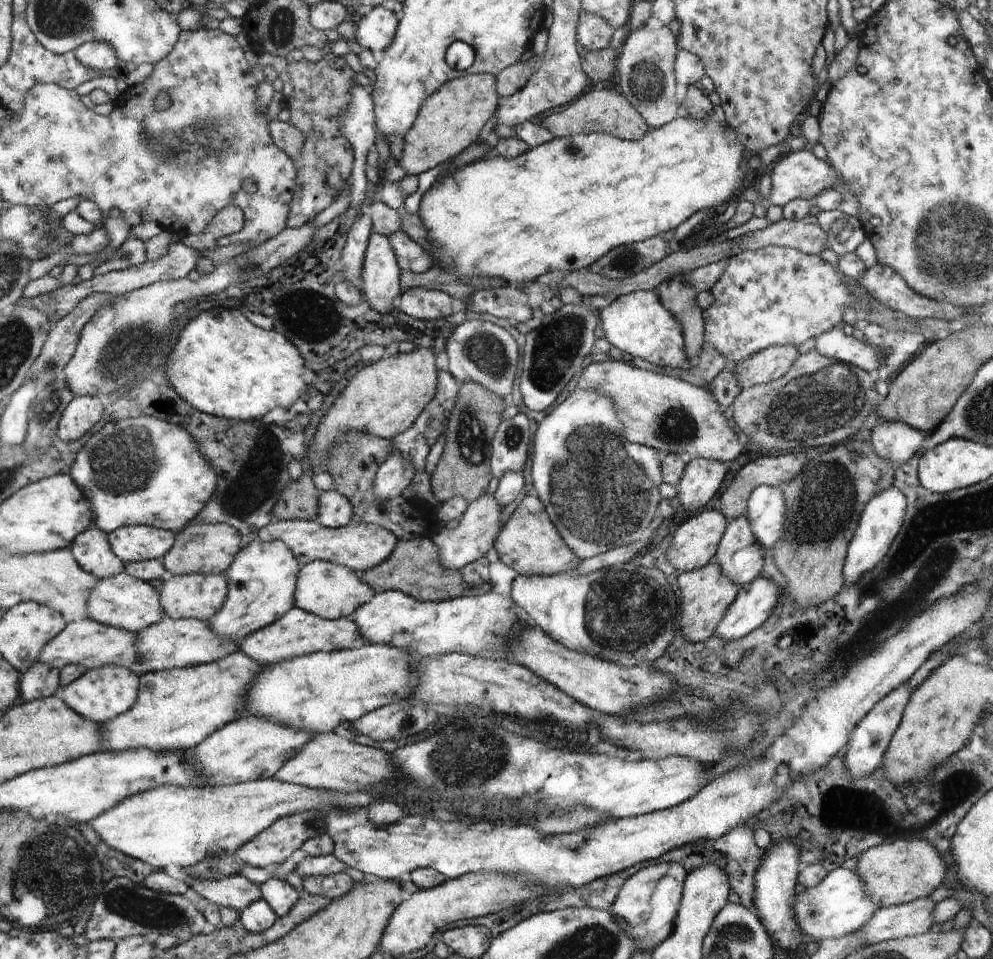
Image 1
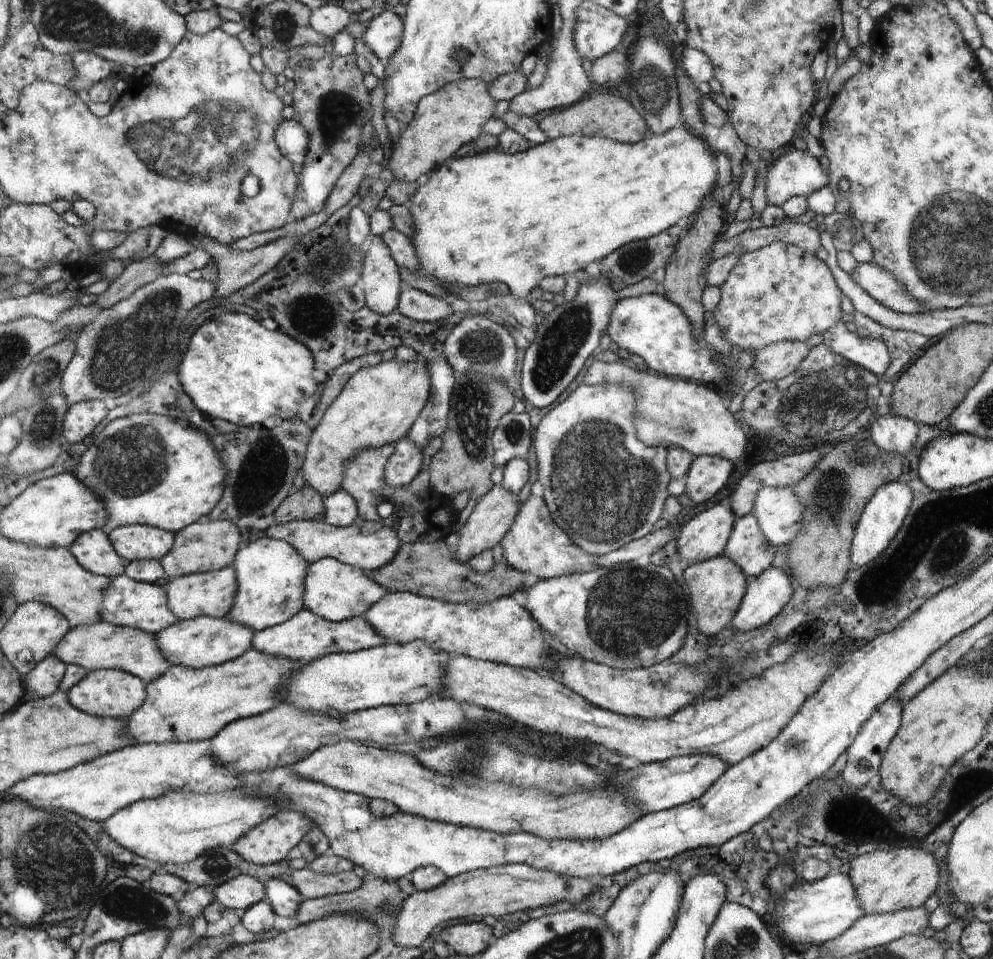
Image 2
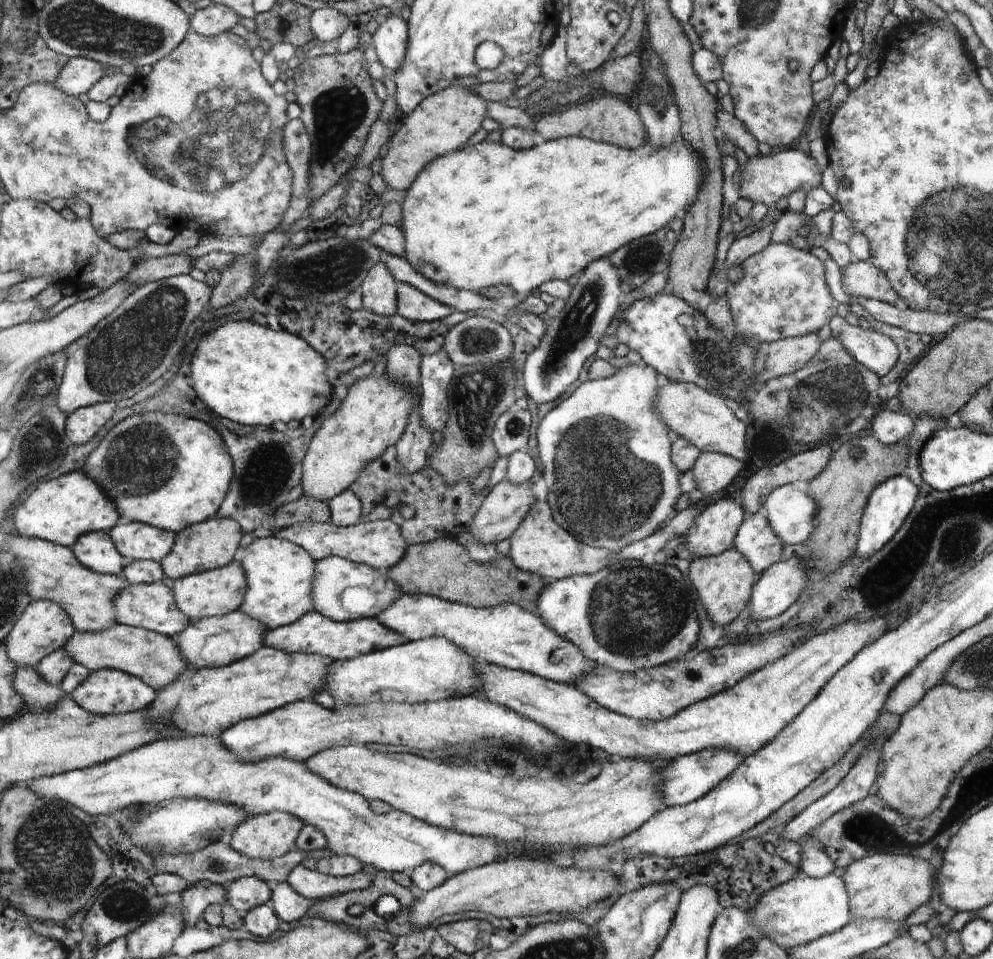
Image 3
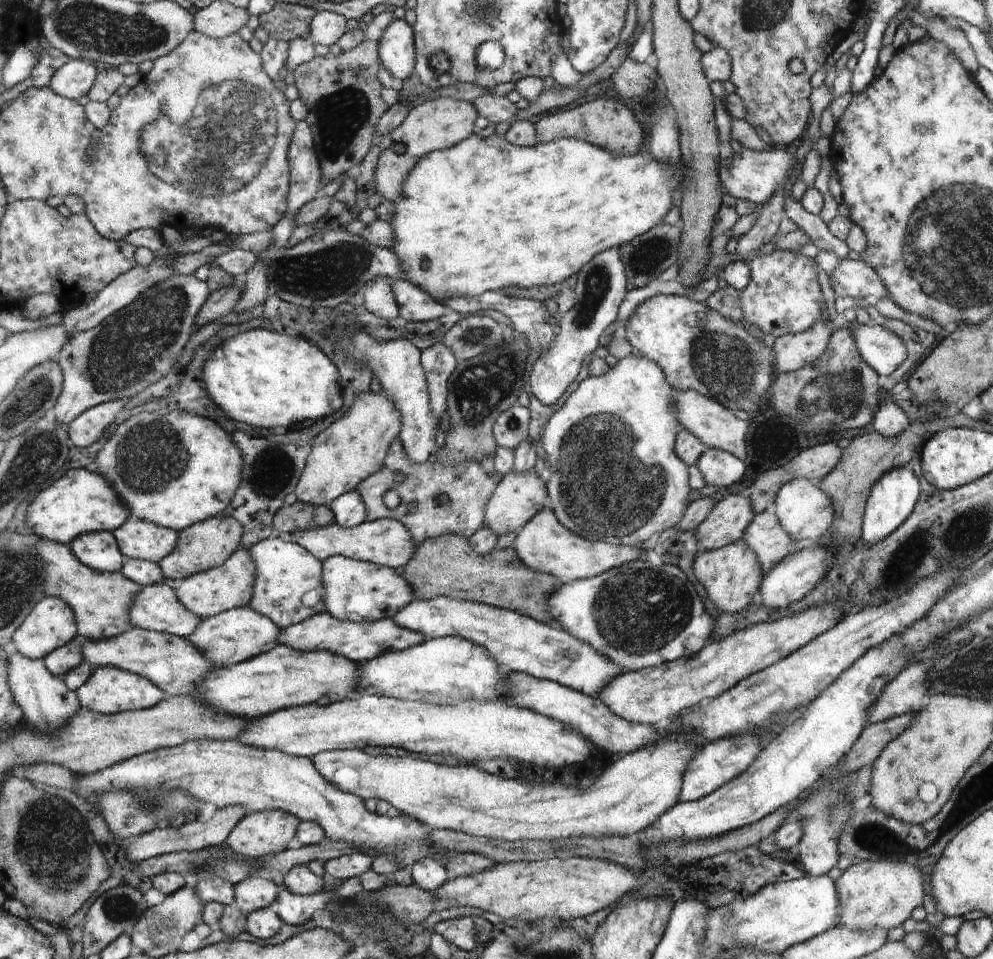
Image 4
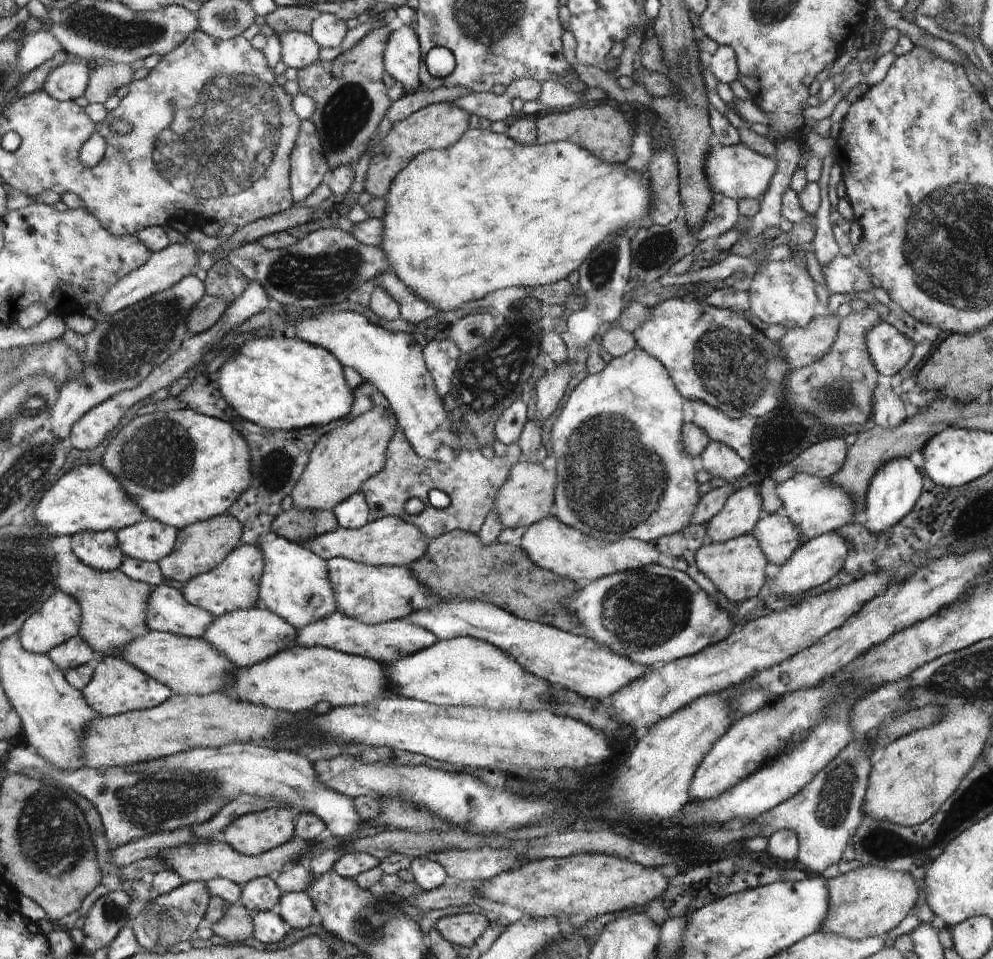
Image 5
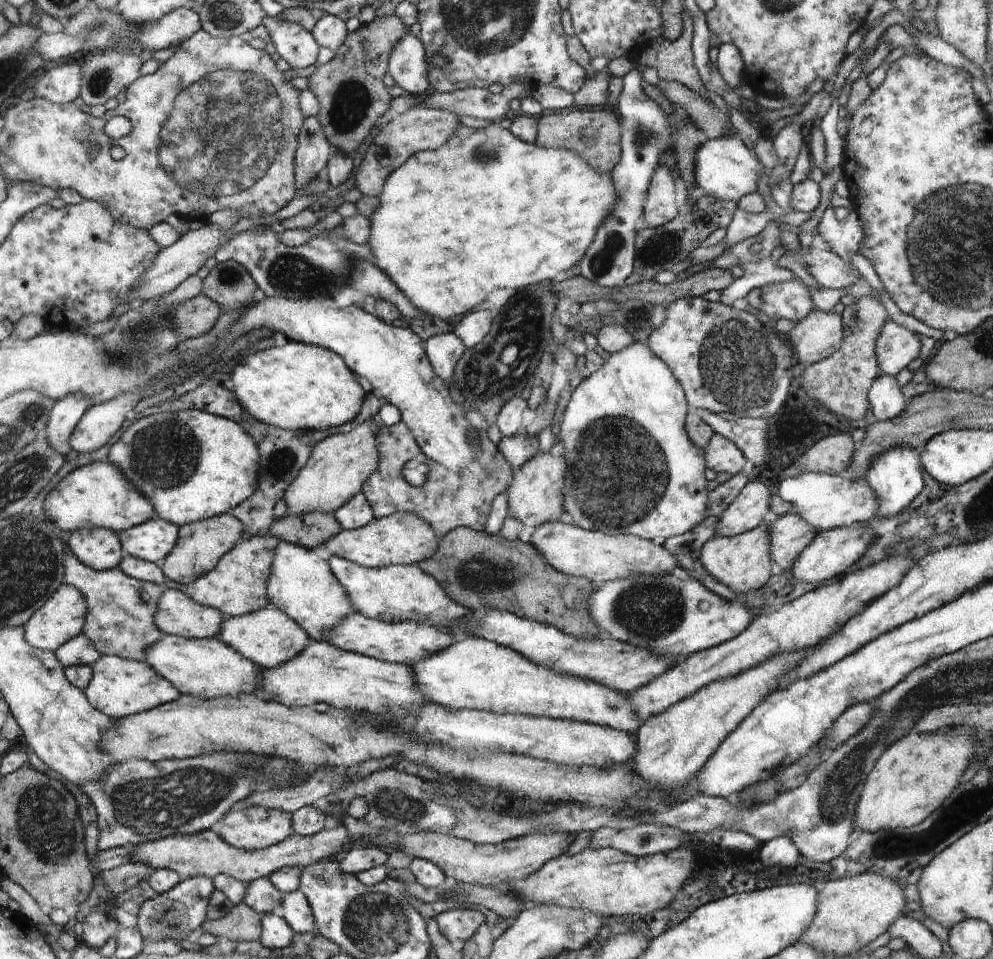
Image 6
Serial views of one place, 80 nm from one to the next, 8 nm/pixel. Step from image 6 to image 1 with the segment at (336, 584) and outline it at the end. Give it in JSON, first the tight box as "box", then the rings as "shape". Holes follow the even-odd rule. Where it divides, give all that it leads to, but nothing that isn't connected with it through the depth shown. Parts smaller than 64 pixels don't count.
{"box":[208,539,301,639],"shape":[[[254,539],[236,555],[236,560],[224,573],[230,581],[230,591],[221,610],[208,621],[209,625],[223,639],[240,639],[282,619],[295,607],[301,571],[299,559],[287,544]]]}

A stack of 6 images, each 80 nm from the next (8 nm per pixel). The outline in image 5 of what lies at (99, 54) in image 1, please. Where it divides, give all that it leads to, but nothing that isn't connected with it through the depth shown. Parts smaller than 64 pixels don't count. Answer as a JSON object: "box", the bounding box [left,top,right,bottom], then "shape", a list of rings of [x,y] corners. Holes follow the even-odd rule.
{"box":[44,62,93,102],"shape":[[[68,62],[52,72],[47,86],[44,88],[63,102],[75,101],[86,96],[90,80],[92,80],[93,64],[84,62]]]}

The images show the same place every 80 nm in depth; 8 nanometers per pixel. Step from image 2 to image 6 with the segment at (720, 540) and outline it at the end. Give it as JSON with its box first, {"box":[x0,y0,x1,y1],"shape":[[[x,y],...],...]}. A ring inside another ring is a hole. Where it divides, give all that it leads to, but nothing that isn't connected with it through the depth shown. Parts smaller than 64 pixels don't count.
{"box":[716,481,772,537],"shape":[[[750,481],[721,514],[716,535],[731,537],[759,527],[770,516],[772,490],[760,481]]]}

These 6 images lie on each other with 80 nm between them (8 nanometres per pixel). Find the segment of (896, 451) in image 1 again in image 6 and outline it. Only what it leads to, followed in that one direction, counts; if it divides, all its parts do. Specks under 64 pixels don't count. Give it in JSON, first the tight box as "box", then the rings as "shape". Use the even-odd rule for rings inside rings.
{"box":[867,375,906,421],"shape":[[[882,375],[871,384],[867,399],[876,421],[893,419],[906,408],[901,387],[895,375]]]}

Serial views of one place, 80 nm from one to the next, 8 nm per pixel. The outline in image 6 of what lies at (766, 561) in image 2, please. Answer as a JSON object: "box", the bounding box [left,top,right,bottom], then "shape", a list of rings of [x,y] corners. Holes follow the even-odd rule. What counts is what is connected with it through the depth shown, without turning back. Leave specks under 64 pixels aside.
{"box":[766,513,818,571],"shape":[[[798,513],[770,517],[766,525],[771,532],[772,560],[784,571],[793,568],[818,534]]]}

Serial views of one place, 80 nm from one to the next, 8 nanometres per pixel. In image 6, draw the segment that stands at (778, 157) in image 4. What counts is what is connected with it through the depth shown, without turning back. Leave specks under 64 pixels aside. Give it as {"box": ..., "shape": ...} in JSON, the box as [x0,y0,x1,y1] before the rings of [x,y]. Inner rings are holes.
{"box":[693,134,762,201],"shape":[[[738,134],[729,137],[718,137],[717,139],[708,139],[700,144],[696,149],[693,164],[693,177],[696,186],[703,188],[708,196],[719,198],[723,201],[739,201],[744,195],[750,193],[750,190],[756,191],[752,186],[756,184],[758,172],[762,171],[762,163],[756,160],[756,156],[744,146],[744,142],[738,138]]]}

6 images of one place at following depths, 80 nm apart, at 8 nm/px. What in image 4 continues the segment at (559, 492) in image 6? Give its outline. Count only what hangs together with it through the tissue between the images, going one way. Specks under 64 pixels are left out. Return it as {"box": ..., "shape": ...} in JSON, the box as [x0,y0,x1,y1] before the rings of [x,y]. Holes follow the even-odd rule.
{"box":[484,469,547,538],"shape":[[[534,469],[522,474],[511,470],[503,476],[491,500],[488,500],[487,511],[484,512],[484,527],[490,528],[497,538],[511,532],[516,533],[536,515],[536,512],[545,508],[543,504],[547,496],[546,486]]]}

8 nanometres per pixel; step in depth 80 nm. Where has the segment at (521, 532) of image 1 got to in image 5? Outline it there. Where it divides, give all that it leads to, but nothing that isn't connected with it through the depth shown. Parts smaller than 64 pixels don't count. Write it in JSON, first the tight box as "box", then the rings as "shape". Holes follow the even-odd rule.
{"box":[519,515,660,583],"shape":[[[555,515],[528,527],[519,546],[543,569],[577,583],[593,582],[614,573],[656,565],[660,556],[659,548],[655,544],[635,538],[623,538],[614,542],[598,540],[564,524]]]}

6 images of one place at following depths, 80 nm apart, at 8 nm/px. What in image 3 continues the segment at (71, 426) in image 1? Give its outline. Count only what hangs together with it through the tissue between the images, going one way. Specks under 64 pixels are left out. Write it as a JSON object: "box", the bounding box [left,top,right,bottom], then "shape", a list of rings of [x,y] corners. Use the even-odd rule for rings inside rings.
{"box":[67,403,118,445],"shape":[[[98,403],[81,408],[69,416],[67,420],[67,433],[74,445],[87,445],[99,435],[100,430],[106,427],[108,420],[114,418],[118,404]]]}

